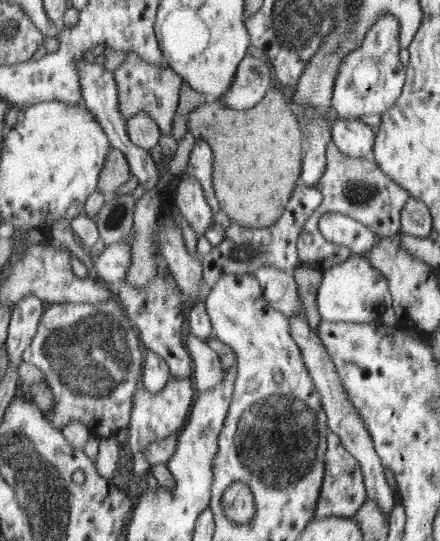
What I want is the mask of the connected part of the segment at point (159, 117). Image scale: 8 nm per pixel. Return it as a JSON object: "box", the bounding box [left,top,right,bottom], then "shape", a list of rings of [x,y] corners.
{"box":[115,50,183,137],"shape":[[[127,50],[125,61],[115,69],[115,81],[119,91],[119,111],[125,122],[137,115],[137,111],[147,111],[147,115],[158,123],[161,135],[171,137],[173,117],[179,105],[179,91],[183,78],[171,68],[170,64],[151,64],[143,60],[137,52]]]}

